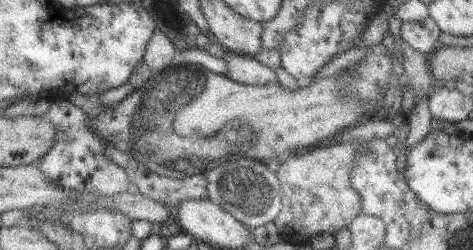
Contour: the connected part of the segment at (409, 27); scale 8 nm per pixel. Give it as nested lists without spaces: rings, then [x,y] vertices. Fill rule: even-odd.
[[[429,16],[421,21],[402,22],[399,28],[400,39],[416,52],[430,54],[442,43],[443,35]]]

